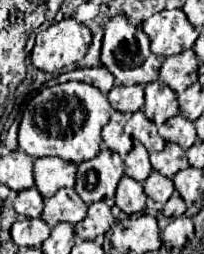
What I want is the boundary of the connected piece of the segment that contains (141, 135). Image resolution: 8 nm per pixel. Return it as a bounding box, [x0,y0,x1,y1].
[125,110,165,152]

